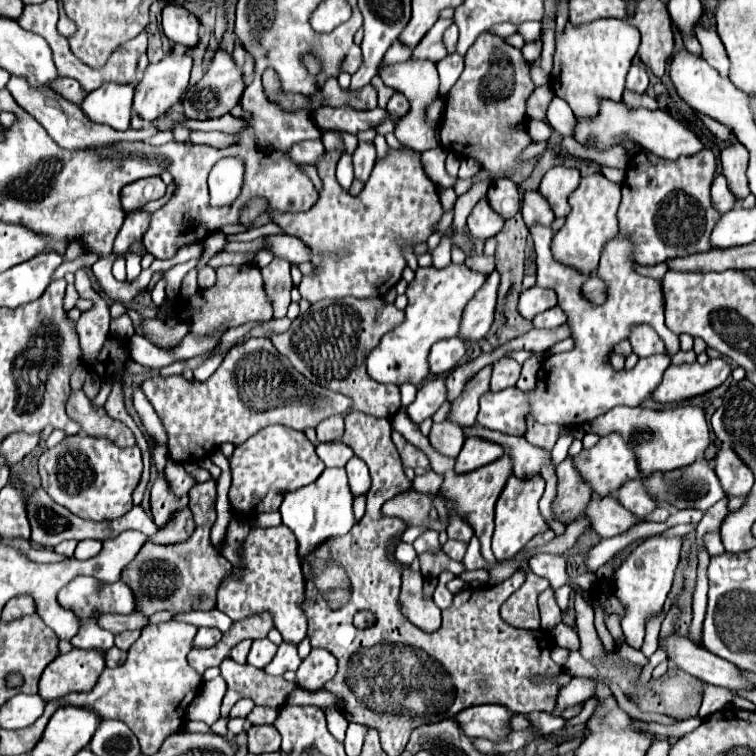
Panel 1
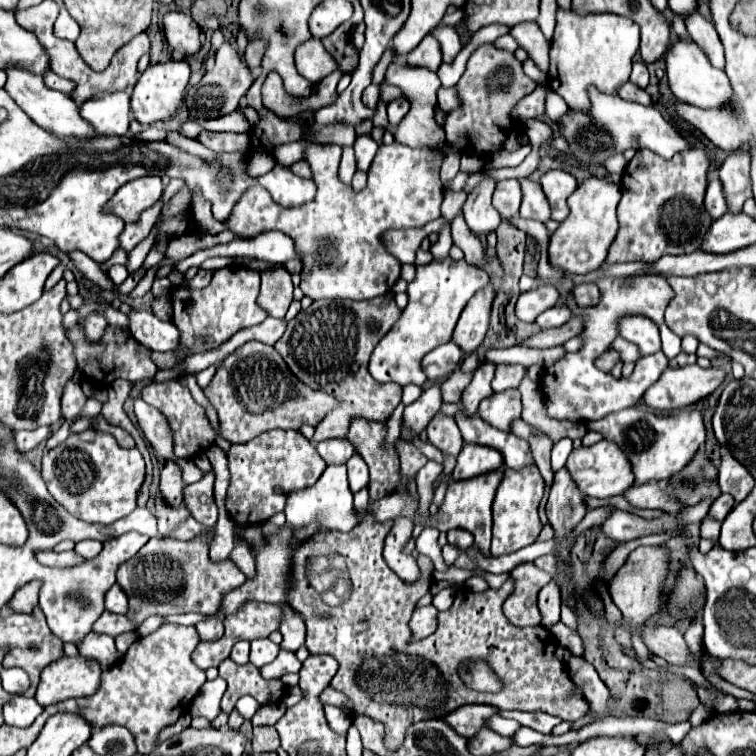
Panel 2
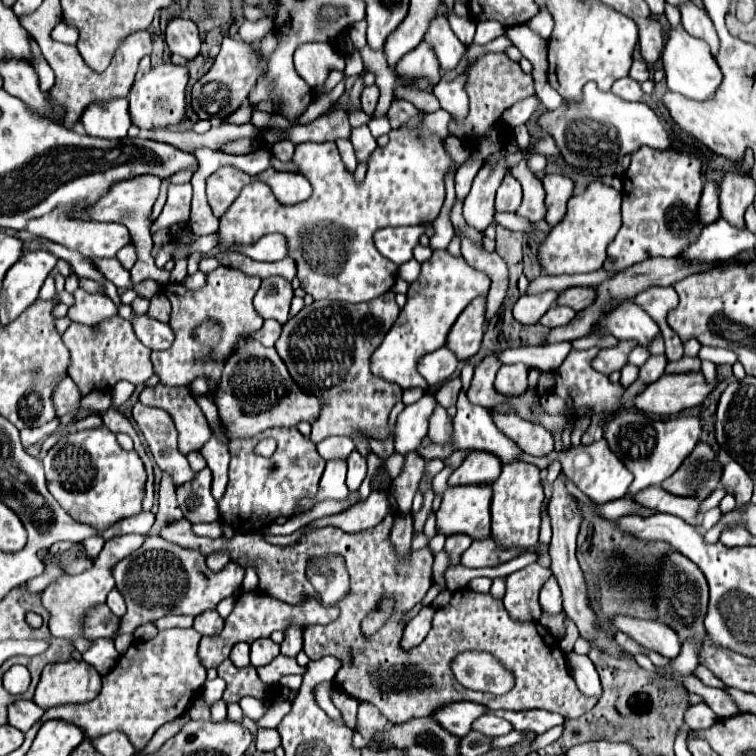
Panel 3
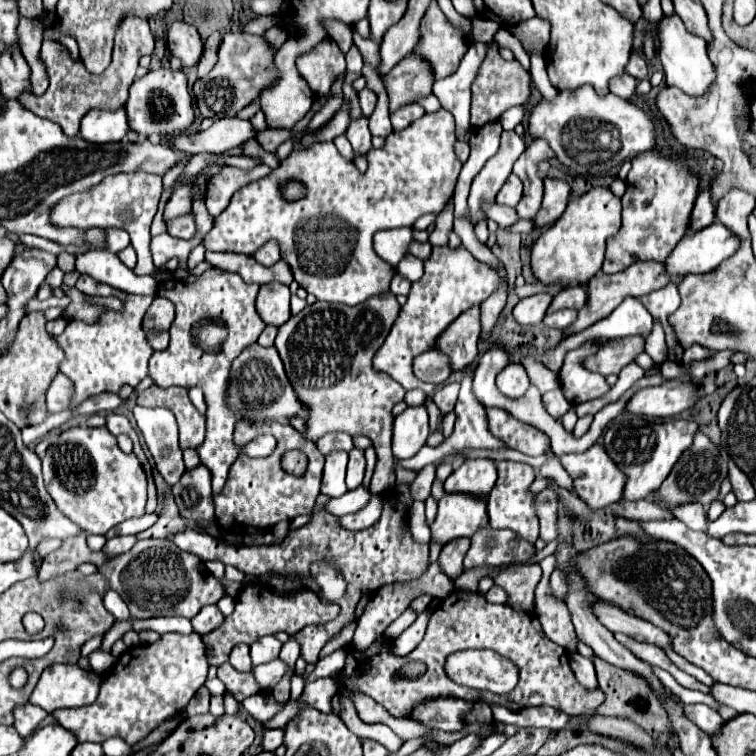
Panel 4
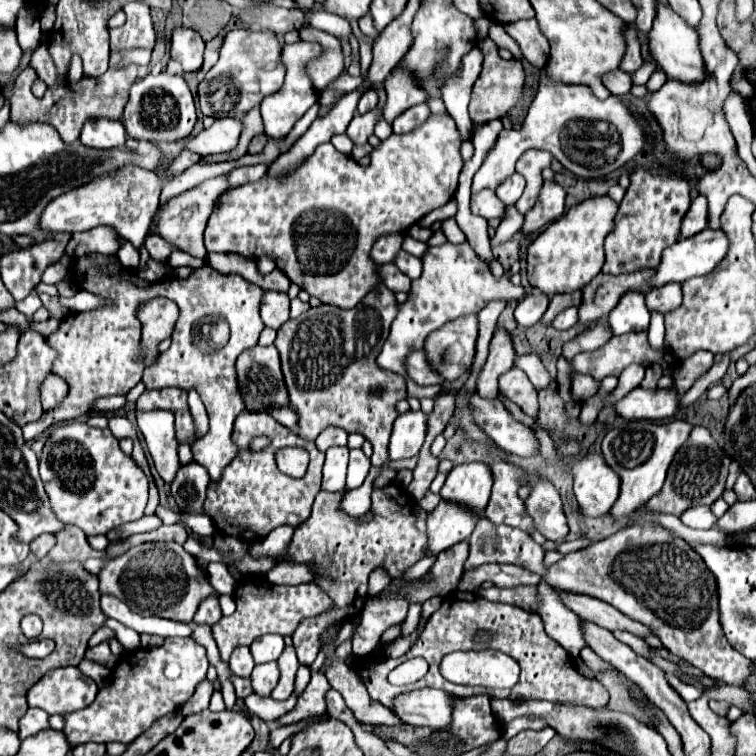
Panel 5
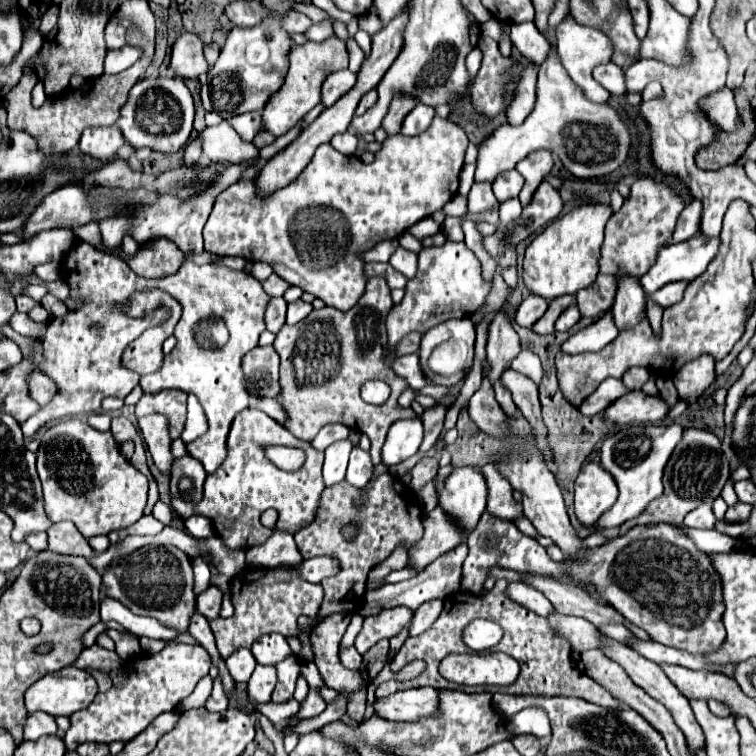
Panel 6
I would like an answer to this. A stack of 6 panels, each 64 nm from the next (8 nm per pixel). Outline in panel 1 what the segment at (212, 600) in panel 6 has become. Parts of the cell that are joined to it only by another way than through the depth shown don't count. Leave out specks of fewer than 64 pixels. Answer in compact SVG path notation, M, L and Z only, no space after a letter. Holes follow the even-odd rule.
M198 628L198 634L194 638L194 646L198 648L208 648L216 644L222 638L222 632L218 628Z

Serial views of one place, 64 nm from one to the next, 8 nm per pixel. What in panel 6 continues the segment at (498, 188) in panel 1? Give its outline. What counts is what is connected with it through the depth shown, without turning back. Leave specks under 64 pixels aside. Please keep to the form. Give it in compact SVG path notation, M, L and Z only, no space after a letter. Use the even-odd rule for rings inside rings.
M516 170L502 172L502 174L492 182L492 190L494 190L494 196L498 198L498 202L504 202L504 200L508 200L508 198L518 196L522 186L524 186L524 178L522 178Z

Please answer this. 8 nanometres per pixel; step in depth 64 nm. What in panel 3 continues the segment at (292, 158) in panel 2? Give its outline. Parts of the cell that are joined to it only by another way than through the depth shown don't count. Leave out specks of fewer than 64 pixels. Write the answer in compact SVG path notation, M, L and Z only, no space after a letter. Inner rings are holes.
M282 140L282 142L276 142L274 148L272 148L272 154L282 160L282 162L290 162L292 160L292 154L294 154L294 144L290 140Z

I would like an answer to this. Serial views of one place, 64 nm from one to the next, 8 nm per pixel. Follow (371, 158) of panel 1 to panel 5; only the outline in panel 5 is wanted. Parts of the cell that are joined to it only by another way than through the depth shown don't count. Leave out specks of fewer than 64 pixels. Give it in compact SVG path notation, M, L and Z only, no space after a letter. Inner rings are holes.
M374 108L366 114L356 114L346 130L346 134L354 140L354 144L366 144L368 136L372 136L374 132L374 126L380 118L380 108Z

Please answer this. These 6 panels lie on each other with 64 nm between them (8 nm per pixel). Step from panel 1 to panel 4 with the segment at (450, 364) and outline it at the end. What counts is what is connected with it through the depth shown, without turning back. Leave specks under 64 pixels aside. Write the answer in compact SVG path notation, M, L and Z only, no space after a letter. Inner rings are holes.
M428 350L428 352L422 352L420 356L416 356L412 370L414 370L414 376L422 382L442 384L450 378L448 358L436 350Z

